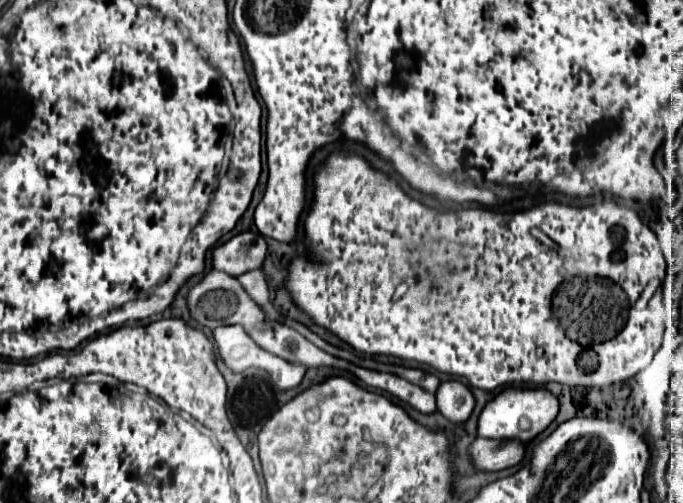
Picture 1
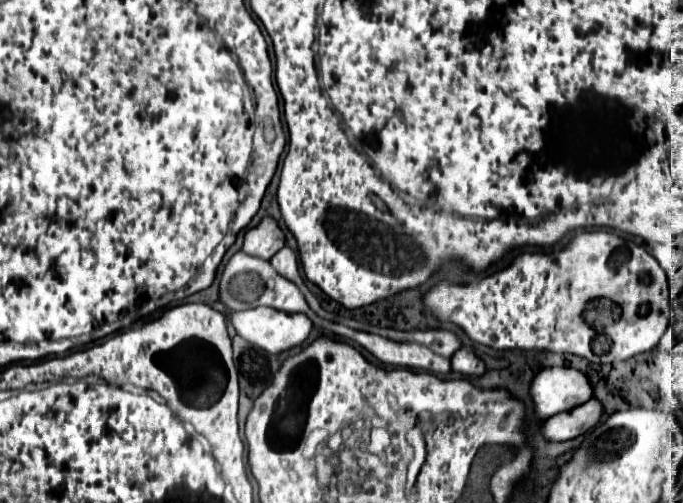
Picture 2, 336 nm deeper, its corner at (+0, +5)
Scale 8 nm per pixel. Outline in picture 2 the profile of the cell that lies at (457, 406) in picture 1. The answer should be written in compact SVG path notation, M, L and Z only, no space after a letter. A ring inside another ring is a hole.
M459 349L451 357L451 367L455 373L463 373L469 377L479 377L485 373L485 363L475 353L469 353L465 349Z

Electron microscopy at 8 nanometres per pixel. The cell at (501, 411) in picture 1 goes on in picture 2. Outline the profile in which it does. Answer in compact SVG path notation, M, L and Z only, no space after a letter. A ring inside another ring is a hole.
M547 367L531 383L531 397L541 419L579 407L593 397L589 379L573 367Z

